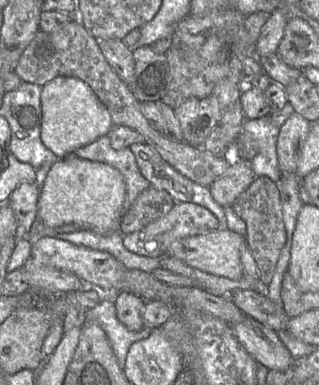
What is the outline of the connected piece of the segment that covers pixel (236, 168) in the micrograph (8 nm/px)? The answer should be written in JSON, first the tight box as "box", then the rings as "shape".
{"box":[209,161,255,207],"shape":[[[233,161],[226,172],[209,187],[213,199],[222,207],[231,207],[237,197],[255,179],[249,162]]]}

